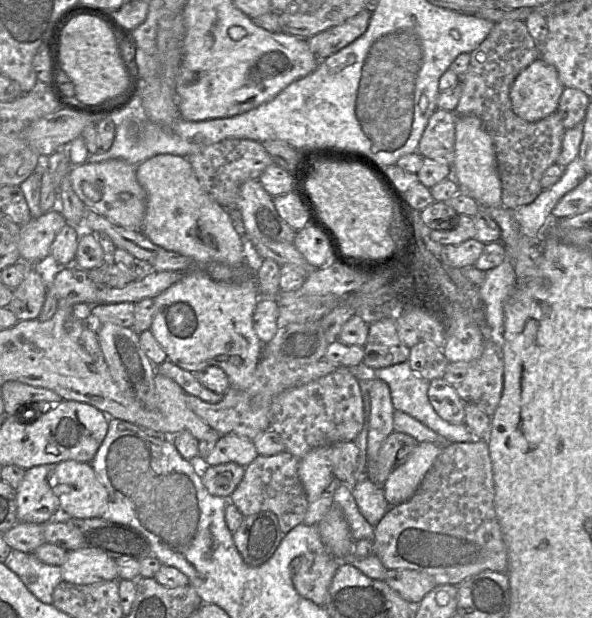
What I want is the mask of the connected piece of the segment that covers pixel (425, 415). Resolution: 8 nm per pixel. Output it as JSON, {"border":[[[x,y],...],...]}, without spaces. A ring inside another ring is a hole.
{"border":[[[408,361],[368,372],[371,378],[380,379],[388,384],[392,404],[396,411],[402,411],[415,418],[434,432],[443,436],[449,443],[465,443],[476,439],[464,423],[453,424],[447,422],[435,412],[428,398],[430,381],[416,374],[410,367]]]}

